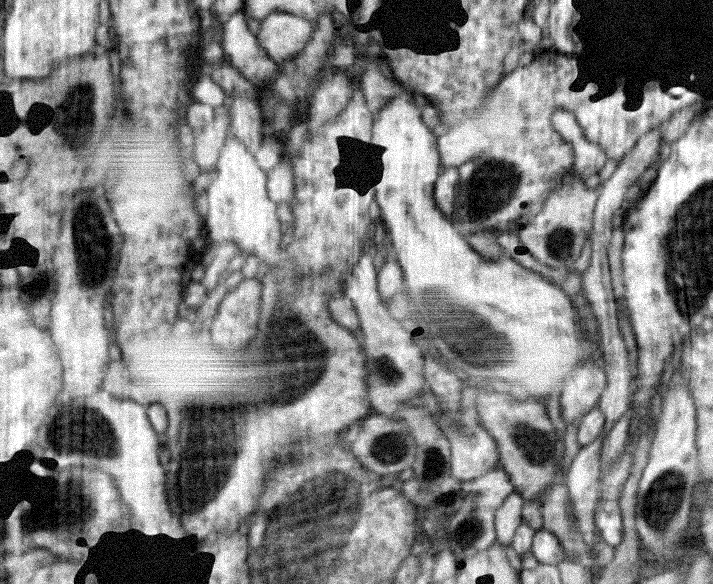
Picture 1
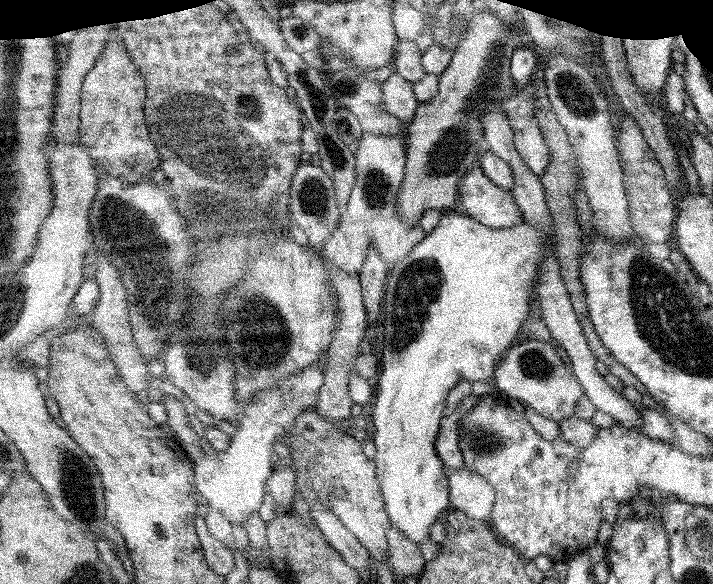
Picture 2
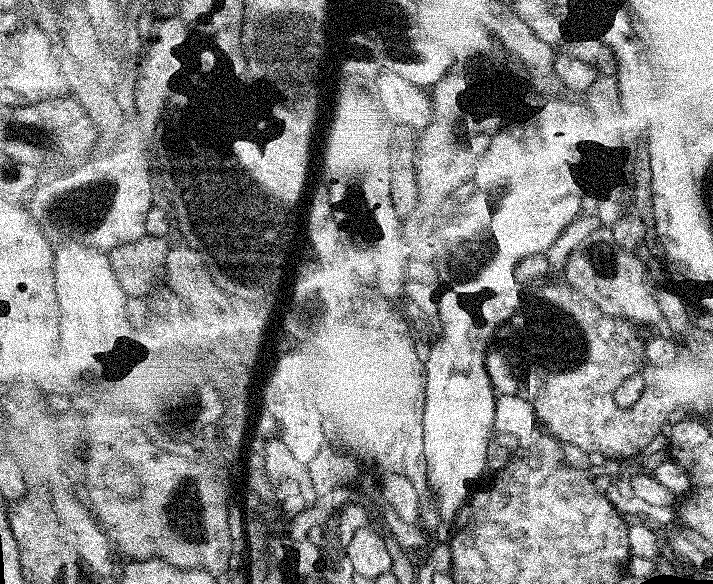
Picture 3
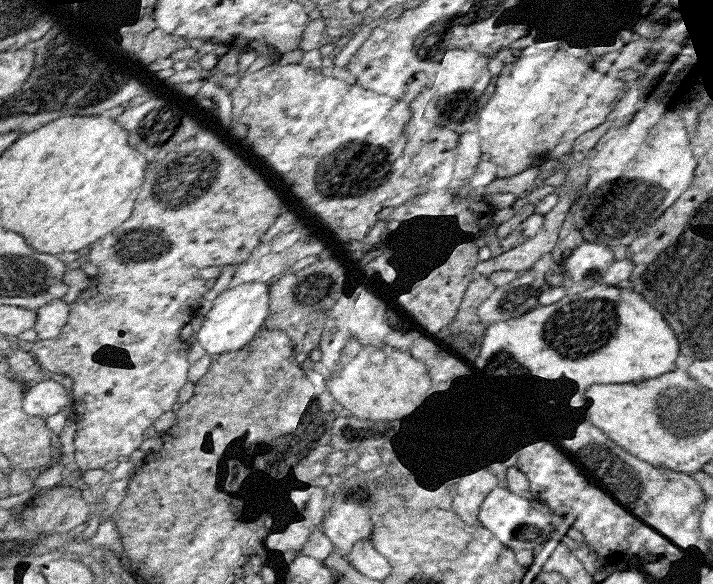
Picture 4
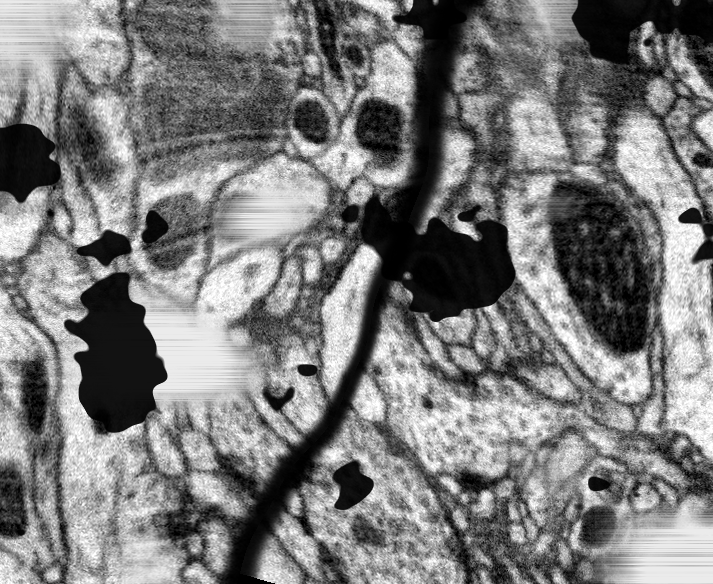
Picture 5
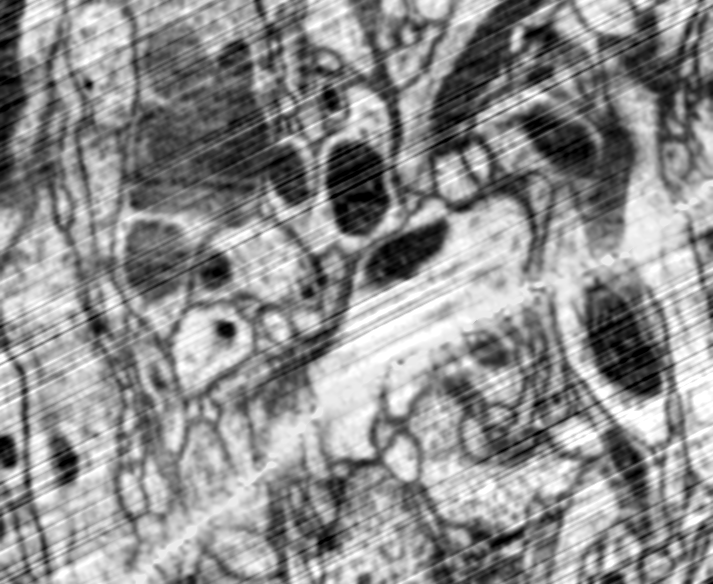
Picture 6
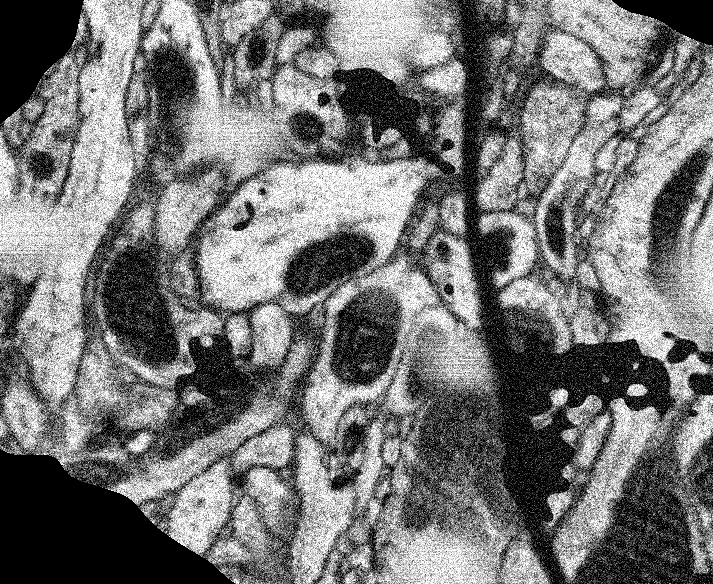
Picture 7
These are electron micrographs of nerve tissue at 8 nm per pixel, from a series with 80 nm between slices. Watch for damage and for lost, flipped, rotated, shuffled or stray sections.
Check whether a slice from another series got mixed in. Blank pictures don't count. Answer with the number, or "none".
4

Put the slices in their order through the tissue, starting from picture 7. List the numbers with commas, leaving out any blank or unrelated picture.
7, 6, 5, 2, 1, 3

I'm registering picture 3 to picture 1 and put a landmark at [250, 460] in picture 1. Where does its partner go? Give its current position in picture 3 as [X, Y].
[254, 160]

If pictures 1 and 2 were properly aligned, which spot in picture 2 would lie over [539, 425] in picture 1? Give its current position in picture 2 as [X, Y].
[442, 182]

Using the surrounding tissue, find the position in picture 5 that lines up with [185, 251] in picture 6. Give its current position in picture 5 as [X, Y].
[210, 208]

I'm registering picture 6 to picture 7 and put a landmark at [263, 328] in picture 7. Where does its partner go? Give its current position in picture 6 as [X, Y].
[458, 174]

